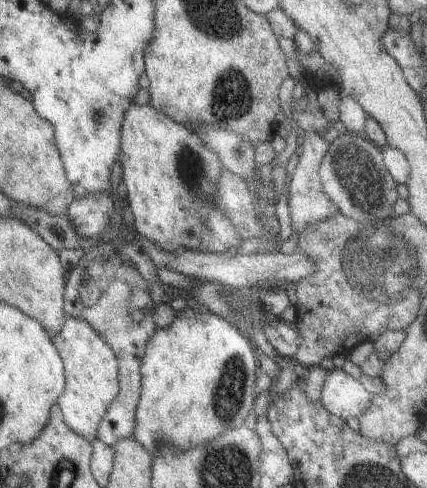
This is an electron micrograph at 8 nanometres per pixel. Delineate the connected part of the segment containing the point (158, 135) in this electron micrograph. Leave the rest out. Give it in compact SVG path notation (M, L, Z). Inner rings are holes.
M133 104L125 110L123 122L121 122L121 144L117 152L117 160L121 164L121 182L127 190L127 204L135 220L135 234L145 236L153 242L157 242L167 252L173 252L177 248L189 248L197 252L215 252L215 254L233 254L229 248L237 248L241 238L231 228L227 218L209 208L209 198L215 190L217 176L223 168L223 164L217 160L217 156L205 148L205 144L197 138L195 132L191 132L187 126L171 120L163 112L151 108L149 104Z

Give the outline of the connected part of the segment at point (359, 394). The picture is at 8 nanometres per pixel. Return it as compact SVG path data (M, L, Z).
M329 370L325 374L323 388L319 392L319 404L333 416L347 418L359 416L371 402L371 394L343 370Z

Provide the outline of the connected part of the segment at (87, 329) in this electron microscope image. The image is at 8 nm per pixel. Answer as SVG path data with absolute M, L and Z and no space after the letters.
M65 316L65 324L61 326L59 334L51 338L51 342L59 352L65 374L65 388L57 398L57 406L63 414L63 422L69 430L93 442L101 416L105 414L107 406L115 400L119 392L117 356L107 344L107 340L103 340L103 336L95 332L95 328L91 328L89 322L73 316Z

